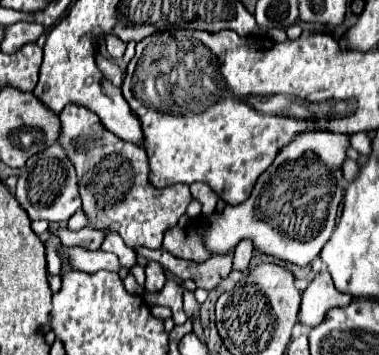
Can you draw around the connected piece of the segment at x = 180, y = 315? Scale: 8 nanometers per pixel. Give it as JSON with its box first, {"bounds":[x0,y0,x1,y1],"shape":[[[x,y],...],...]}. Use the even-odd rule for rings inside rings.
{"bounds":[144,279,188,325],"shape":[[[168,279],[166,285],[158,291],[158,293],[150,293],[146,291],[144,293],[144,301],[152,307],[152,305],[166,305],[172,309],[172,319],[176,325],[184,324],[184,321],[188,319],[188,315],[184,313],[184,307],[182,307],[182,285],[180,281],[176,279]]]}

